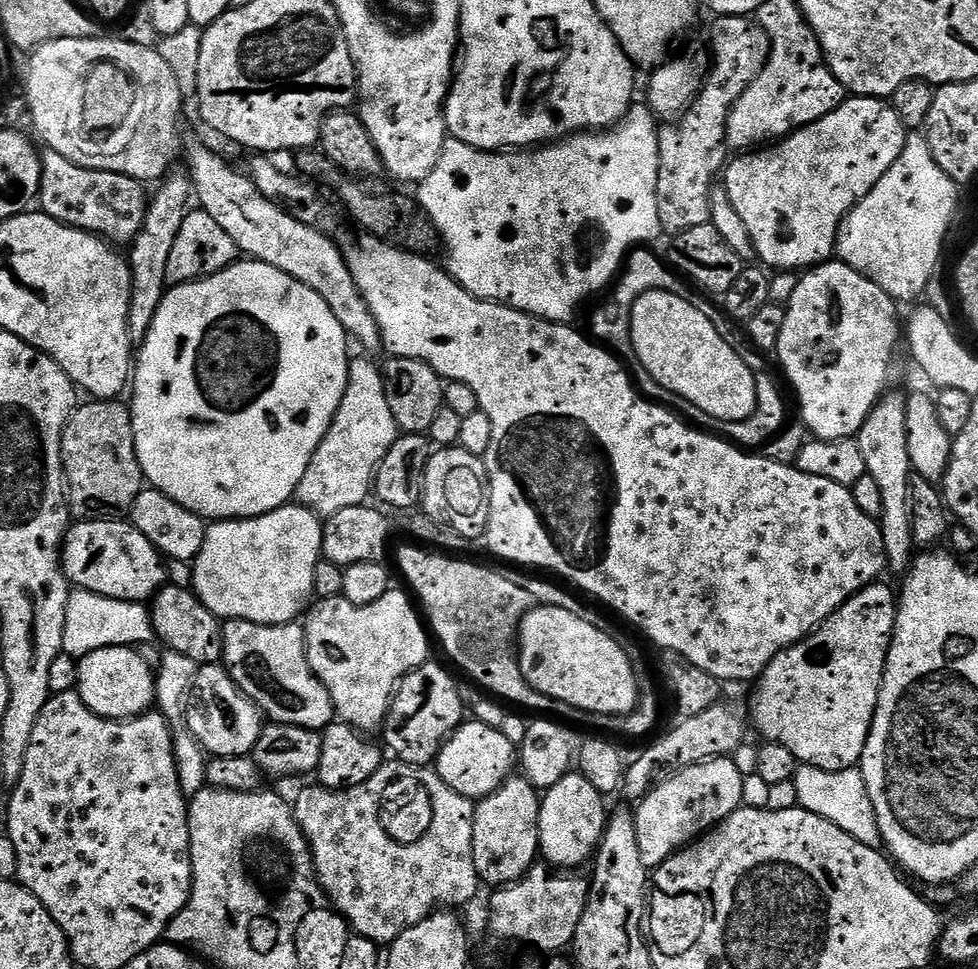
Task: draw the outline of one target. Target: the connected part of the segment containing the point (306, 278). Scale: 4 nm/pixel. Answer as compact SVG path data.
M192 148L189 150L186 172L191 177L195 195L198 198L200 195L199 207L208 212L210 218L214 218L214 222L218 222L218 226L222 226L222 230L226 230L226 234L230 234L230 238L234 238L237 249L245 257L266 262L270 266L282 270L282 274L302 282L302 286L310 286L310 290L318 293L326 302L326 306L330 306L330 310L334 310L334 318L338 318L338 322L342 322L342 326L349 337L355 343L357 340L368 351L365 353L376 354L372 352L377 351L379 353L381 351L378 322L374 318L374 314L370 312L366 298L362 298L362 290L358 290L358 286L350 274L348 263L344 261L341 245L336 245L326 233L319 232L321 230L319 227L304 224L287 208L275 204L273 200L263 196L258 190L258 186L247 174L241 169L239 172L238 169L231 168L218 153L211 152L208 148Z

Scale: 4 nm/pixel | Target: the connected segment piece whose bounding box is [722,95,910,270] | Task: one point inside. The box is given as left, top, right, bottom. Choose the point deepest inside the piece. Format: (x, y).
(794, 196)

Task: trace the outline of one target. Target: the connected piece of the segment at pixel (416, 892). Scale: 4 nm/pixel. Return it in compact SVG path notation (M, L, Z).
M396 762L396 772L412 772L418 778L422 774L422 782L428 782L436 798L434 830L416 848L398 848L378 828L381 768L362 786L343 788L341 792L313 786L302 789L294 799L296 821L308 839L316 879L324 889L327 903L333 908L342 906L340 915L352 930L377 946L391 945L410 926L418 926L441 906L460 910L482 888L472 853L473 801L450 790L431 767L415 768L413 764Z

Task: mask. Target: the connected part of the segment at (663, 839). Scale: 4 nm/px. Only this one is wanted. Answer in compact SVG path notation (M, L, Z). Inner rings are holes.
M717 758L704 760L681 772L661 780L635 809L636 829L638 830L638 850L642 854L642 862L650 870L655 870L665 864L675 852L688 847L700 839L706 832L713 831L730 814L734 814L745 803L744 776L732 758Z

